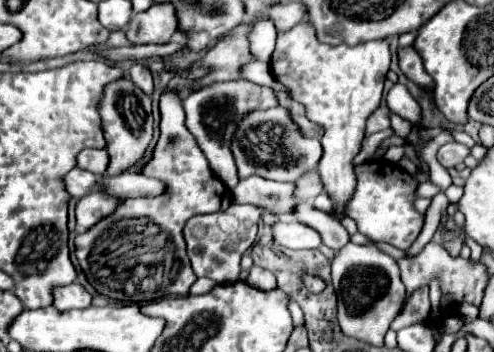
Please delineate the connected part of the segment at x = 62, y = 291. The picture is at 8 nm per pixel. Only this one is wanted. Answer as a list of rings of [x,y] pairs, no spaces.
[[[71,282],[67,286],[55,286],[53,288],[53,306],[59,312],[73,310],[73,308],[81,310],[81,308],[91,306],[91,294],[79,282]]]

